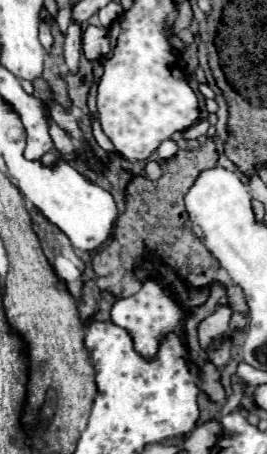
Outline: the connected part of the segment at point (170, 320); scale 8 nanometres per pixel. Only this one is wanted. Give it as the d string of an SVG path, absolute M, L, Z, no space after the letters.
M147 278L141 284L141 290L129 298L117 300L111 308L111 322L125 328L131 338L137 354L141 358L155 358L157 350L165 338L165 334L181 334L183 328L183 314L175 298L159 284L157 278Z

